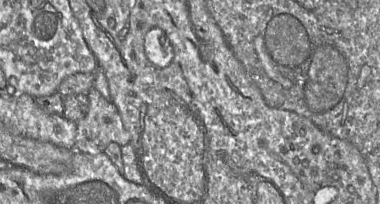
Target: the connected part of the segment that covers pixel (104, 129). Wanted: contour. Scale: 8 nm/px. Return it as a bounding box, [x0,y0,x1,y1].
[75,87,131,154]

